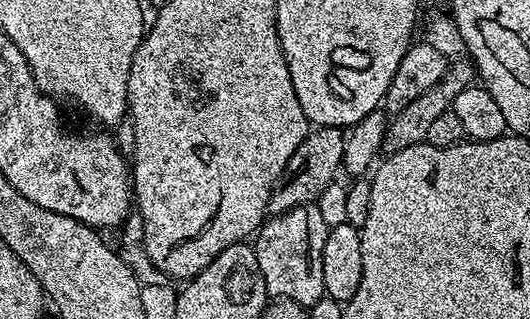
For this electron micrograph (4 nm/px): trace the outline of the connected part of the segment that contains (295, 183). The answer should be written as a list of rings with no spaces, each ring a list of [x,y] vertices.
[[[315,126],[308,132],[304,141],[300,141],[300,149],[296,149],[296,153],[288,157],[288,165],[284,165],[284,173],[280,173],[270,194],[267,212],[270,215],[278,215],[289,207],[317,204],[320,193],[324,193],[324,189],[328,189],[328,185],[332,185],[339,178],[345,144],[346,135],[340,127]]]

